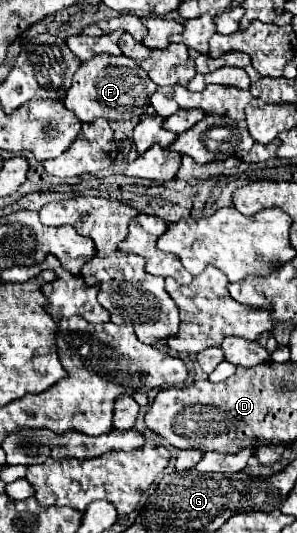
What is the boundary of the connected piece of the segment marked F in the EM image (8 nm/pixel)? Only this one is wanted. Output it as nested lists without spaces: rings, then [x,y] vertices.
[[[99,54],[89,62],[83,62],[77,70],[71,88],[65,96],[67,110],[73,110],[81,122],[93,122],[95,118],[113,120],[129,120],[135,112],[145,110],[149,106],[149,98],[155,94],[157,84],[137,66],[135,60],[127,56],[107,56]]]

